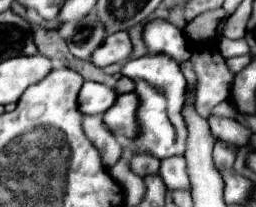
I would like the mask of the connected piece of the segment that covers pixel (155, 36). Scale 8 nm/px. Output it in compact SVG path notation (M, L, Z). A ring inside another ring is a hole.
M153 19L145 23L143 29L143 43L147 47L149 55L169 55L177 63L183 63L189 59L189 41L185 39L183 31L175 27L167 19Z

